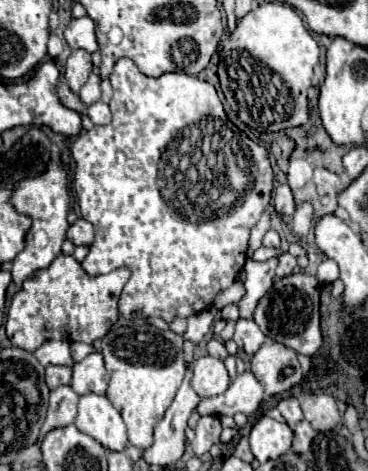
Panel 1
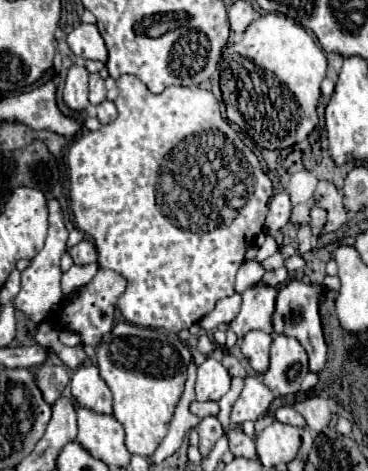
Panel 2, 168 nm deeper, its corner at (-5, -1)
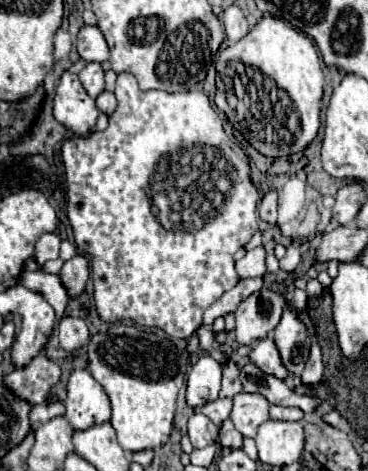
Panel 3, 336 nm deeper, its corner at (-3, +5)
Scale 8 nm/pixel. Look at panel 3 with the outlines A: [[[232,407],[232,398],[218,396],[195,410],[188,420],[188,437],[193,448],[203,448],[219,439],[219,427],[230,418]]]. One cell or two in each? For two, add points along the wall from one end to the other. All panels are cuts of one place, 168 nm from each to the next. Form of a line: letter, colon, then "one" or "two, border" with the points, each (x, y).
A: two, border (195, 411), (205, 414), (218, 427)

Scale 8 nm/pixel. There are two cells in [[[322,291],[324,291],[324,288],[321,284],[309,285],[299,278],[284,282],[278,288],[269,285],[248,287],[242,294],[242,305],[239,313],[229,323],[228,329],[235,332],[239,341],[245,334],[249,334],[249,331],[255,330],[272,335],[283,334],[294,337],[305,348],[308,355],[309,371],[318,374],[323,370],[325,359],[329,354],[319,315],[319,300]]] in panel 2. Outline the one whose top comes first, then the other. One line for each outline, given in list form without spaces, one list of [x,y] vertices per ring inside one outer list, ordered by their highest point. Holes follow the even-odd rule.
[[[301,279],[284,282],[278,287],[276,307],[273,314],[274,334],[288,335],[294,337],[305,348],[308,355],[308,366],[311,373],[320,373],[325,365],[325,359],[329,354],[322,331],[322,323],[319,315],[319,300],[322,295],[321,284],[313,285],[304,283]]]
[[[269,285],[248,287],[243,292],[239,313],[228,325],[239,341],[249,331],[258,330],[274,335],[272,320],[277,295],[278,288]]]

